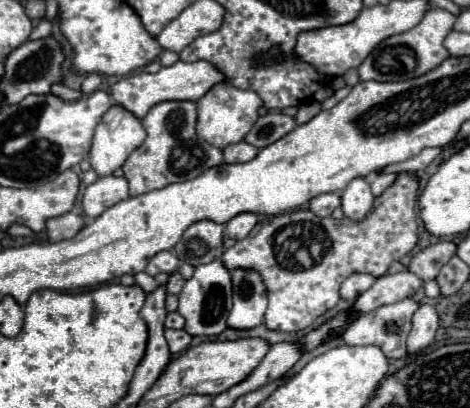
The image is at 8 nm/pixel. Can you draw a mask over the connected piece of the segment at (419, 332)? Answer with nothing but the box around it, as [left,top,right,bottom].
[407,304,439,356]

